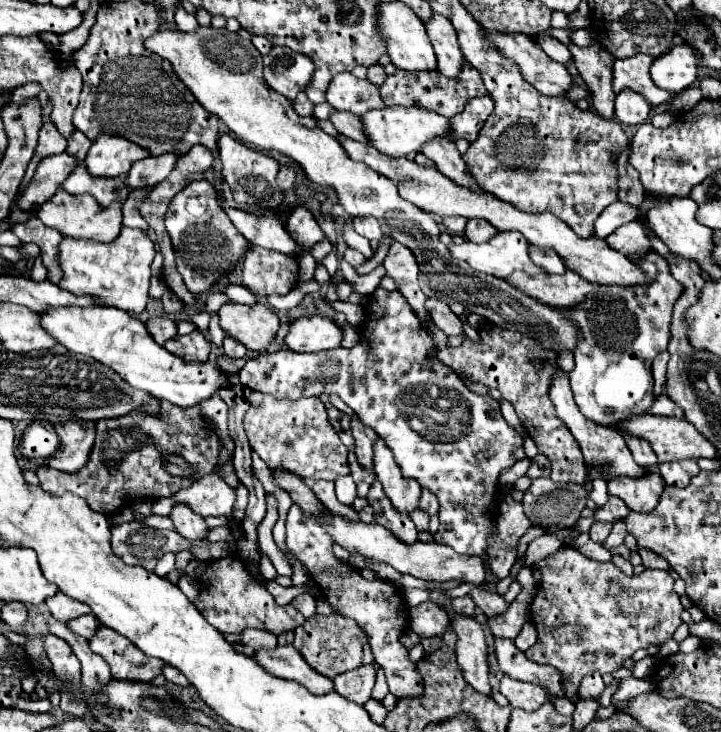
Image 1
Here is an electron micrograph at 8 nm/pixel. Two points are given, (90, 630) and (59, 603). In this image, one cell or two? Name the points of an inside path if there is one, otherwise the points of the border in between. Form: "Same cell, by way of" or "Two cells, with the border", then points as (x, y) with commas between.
Two cells, with the border (67, 623), (69, 623), (70, 620), (75, 620), (78, 619), (80, 616), (85, 616), (86, 614), (91, 613)

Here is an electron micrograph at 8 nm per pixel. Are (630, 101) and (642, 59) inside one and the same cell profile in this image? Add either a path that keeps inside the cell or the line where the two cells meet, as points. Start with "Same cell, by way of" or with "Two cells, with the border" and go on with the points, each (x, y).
Two cells, with the border (616, 95), (620, 94), (620, 92), (625, 91), (625, 89), (630, 89), (634, 92), (637, 92), (639, 95), (642, 95), (653, 107)

